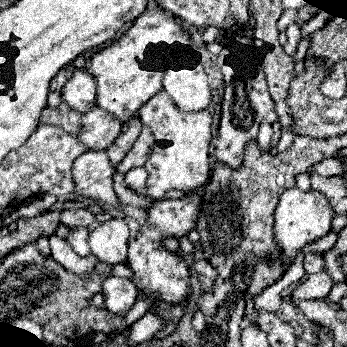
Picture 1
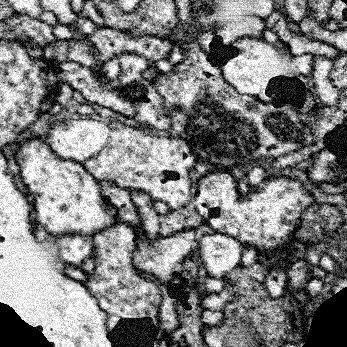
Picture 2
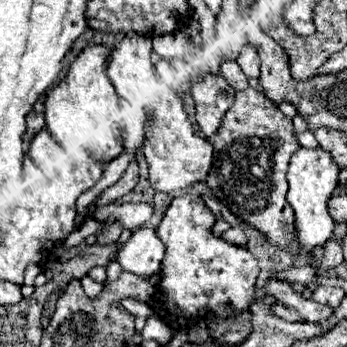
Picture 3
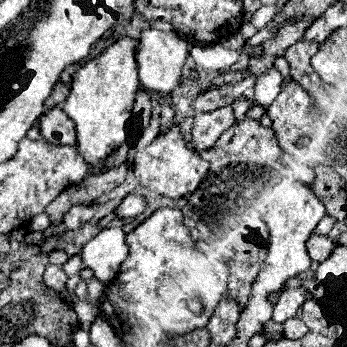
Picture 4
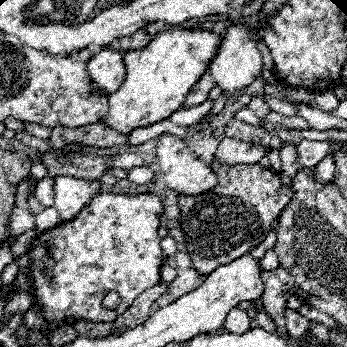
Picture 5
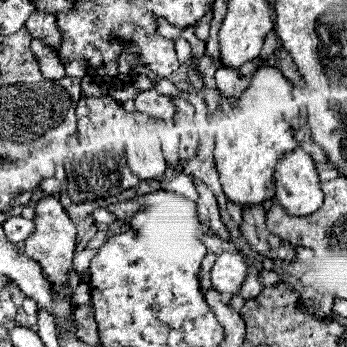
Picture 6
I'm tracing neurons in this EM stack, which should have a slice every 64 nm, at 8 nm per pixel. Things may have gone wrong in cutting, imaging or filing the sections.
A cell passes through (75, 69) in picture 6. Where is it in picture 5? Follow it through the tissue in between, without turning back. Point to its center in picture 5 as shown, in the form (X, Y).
(325, 172)

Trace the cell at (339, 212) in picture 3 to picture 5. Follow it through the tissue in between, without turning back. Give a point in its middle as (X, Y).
(238, 322)

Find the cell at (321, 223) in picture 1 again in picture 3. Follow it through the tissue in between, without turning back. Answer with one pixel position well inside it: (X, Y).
(312, 176)

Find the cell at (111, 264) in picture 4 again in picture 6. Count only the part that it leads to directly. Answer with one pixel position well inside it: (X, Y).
(228, 272)

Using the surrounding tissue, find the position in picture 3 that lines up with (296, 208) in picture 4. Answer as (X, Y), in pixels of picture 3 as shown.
(306, 179)

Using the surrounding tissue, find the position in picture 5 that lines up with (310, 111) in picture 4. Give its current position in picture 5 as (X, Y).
(328, 197)

